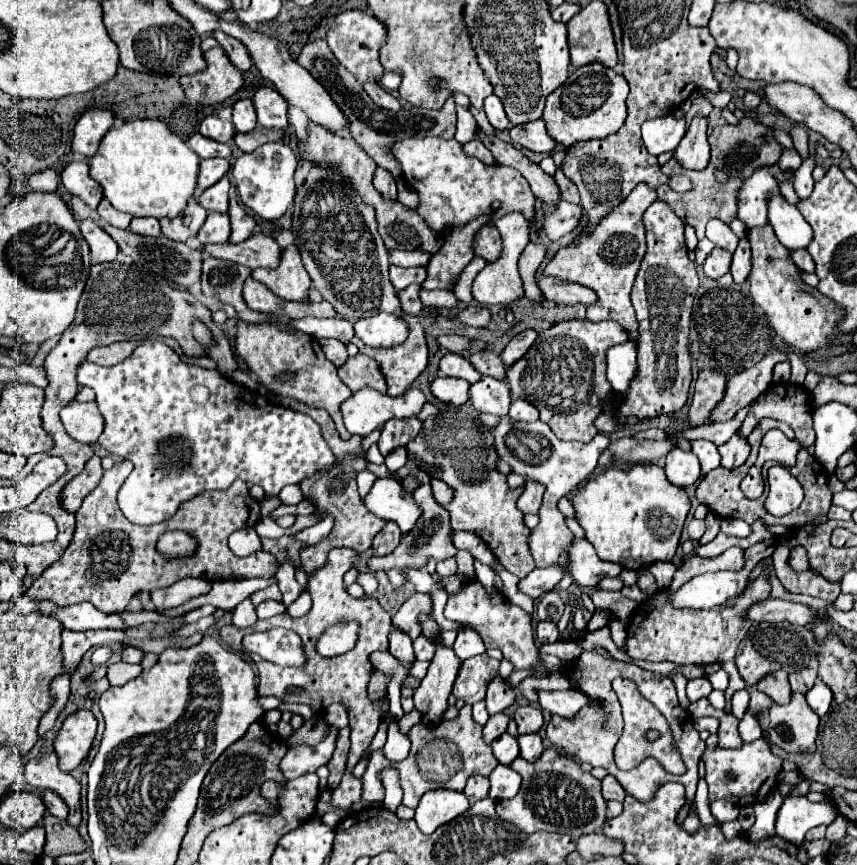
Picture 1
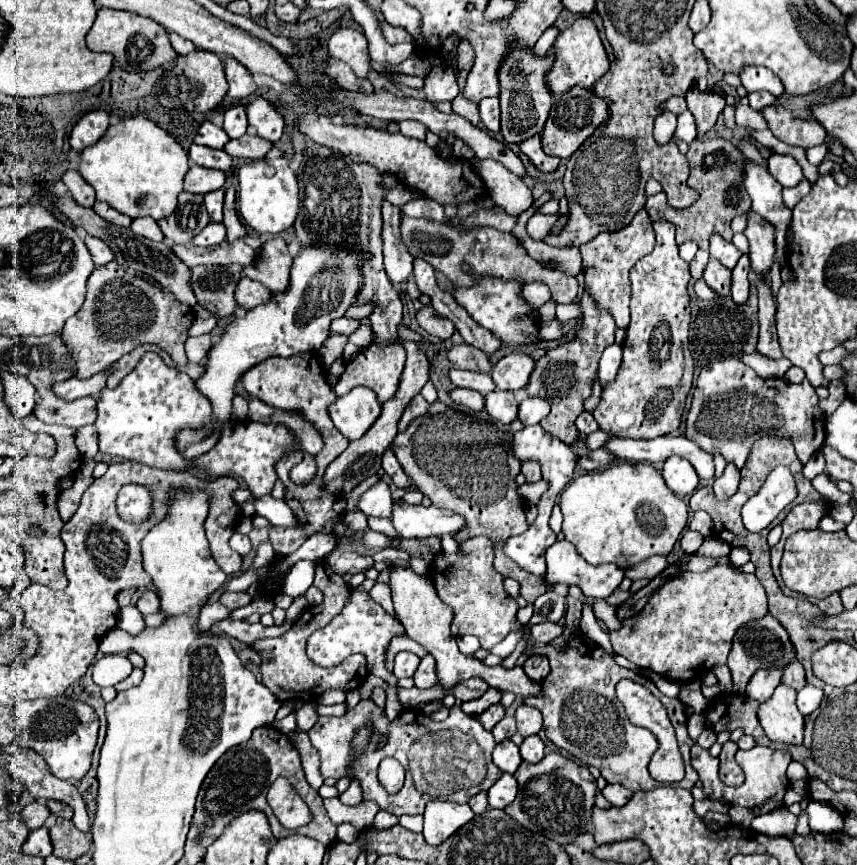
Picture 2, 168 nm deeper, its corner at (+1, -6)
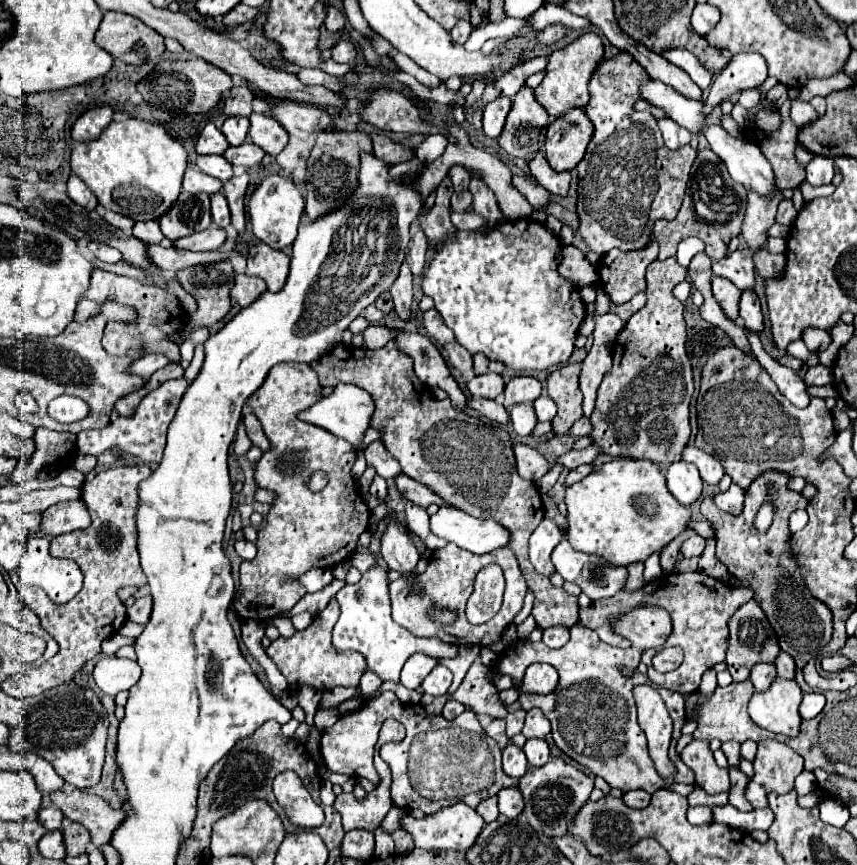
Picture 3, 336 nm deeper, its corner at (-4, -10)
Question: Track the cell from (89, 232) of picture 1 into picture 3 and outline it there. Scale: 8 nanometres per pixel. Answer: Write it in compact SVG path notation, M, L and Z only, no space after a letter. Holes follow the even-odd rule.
M91 242L89 250L95 254L95 258L99 258L101 262L107 262L107 264L117 264L121 260L119 250L115 250L115 248L107 246L107 244L95 244L95 242Z

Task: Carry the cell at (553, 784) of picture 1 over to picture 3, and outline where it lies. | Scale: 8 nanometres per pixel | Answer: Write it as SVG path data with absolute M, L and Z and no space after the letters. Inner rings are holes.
M549 758L541 768L529 768L523 778L519 778L519 790L525 798L525 818L535 832L543 832L549 838L561 838L569 834L575 814L587 804L593 790L593 776L585 774L577 766L565 762L563 758Z

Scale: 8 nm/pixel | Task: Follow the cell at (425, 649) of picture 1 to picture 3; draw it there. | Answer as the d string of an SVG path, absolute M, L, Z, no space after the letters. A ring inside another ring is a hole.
M437 666L435 670L429 672L429 676L423 680L421 688L425 694L447 694L451 686L451 672L445 668L445 666Z

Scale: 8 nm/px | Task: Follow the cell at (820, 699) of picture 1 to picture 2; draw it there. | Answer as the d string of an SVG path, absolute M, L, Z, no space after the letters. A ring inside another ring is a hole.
M814 686L802 688L802 690L798 692L798 700L796 700L798 710L800 710L804 716L806 716L806 714L812 714L812 712L818 708L818 704L822 702L822 696L824 696L822 688L814 688Z

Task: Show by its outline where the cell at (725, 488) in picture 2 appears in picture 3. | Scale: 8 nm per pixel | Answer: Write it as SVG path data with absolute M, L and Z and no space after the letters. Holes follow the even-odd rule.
M731 484L729 490L721 492L715 496L715 504L729 514L737 514L743 510L743 500L745 500L745 490L737 484Z

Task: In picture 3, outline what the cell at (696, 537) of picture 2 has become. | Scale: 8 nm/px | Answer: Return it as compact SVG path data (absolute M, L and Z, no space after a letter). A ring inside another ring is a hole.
M691 536L689 540L683 542L683 546L681 546L681 554L683 554L685 558L699 556L699 554L703 554L703 548L705 548L705 540L703 540L701 536Z

